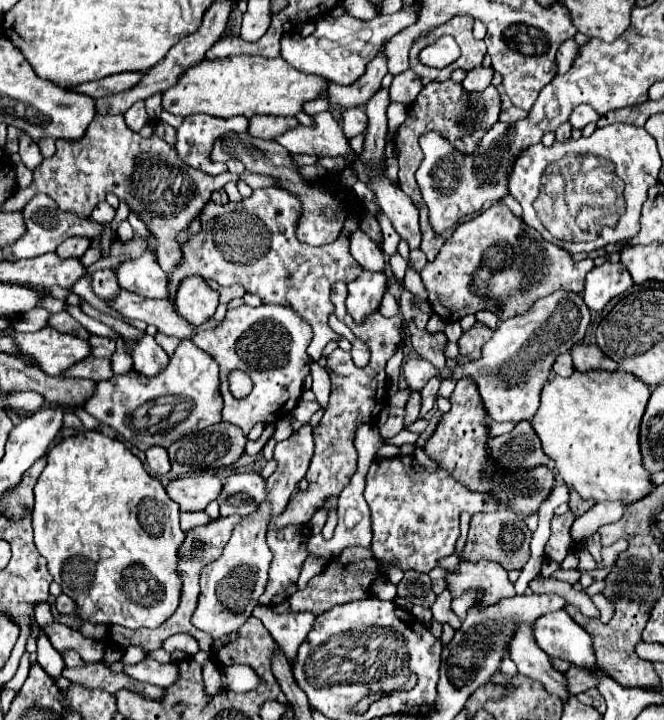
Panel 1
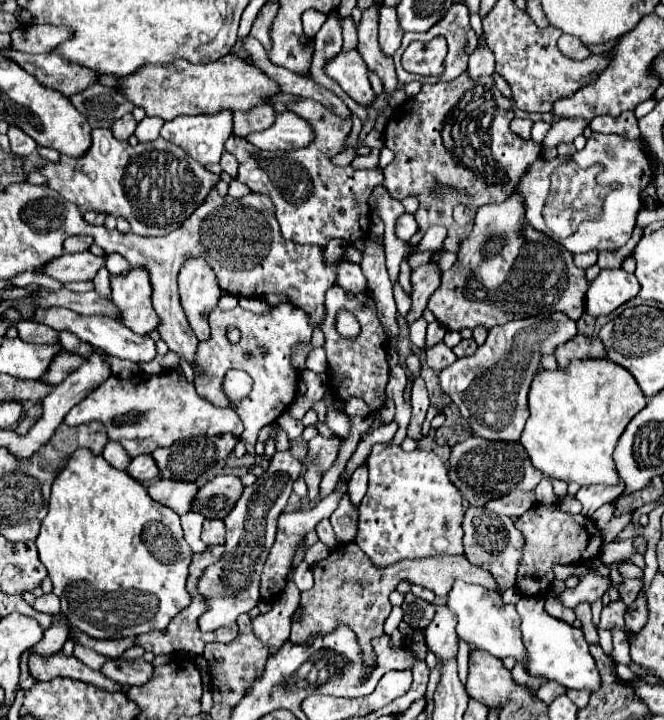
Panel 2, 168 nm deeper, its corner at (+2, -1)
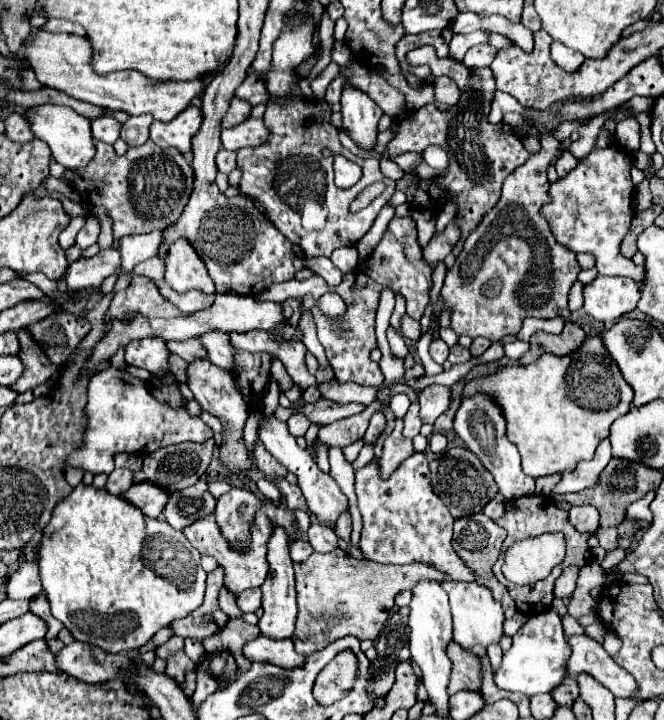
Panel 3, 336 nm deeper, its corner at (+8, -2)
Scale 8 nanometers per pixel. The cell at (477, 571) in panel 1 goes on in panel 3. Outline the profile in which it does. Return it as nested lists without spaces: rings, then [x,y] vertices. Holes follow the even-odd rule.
[[[342,549],[312,553],[304,563],[294,563],[294,573],[298,591],[298,621],[292,641],[300,655],[310,655],[346,635],[374,641],[388,619],[396,593],[414,589],[422,579],[434,579],[438,583],[450,579],[446,573],[430,567],[428,563],[382,565],[368,559],[356,559],[346,555]]]

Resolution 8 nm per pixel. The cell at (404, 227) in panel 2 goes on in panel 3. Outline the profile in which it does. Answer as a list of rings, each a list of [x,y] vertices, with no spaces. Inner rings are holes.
[[[394,217],[382,237],[382,241],[378,243],[378,247],[374,249],[370,261],[368,261],[368,271],[366,271],[376,283],[382,285],[390,285],[394,291],[400,291],[406,297],[406,313],[412,319],[420,319],[424,315],[424,309],[430,301],[428,293],[432,287],[432,269],[424,263],[422,259],[422,247],[418,245],[418,237],[416,237],[416,225],[410,217]]]

